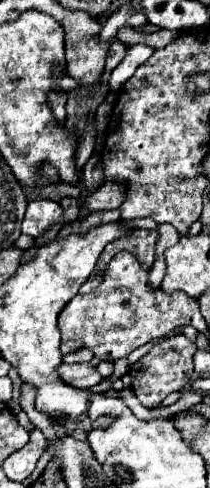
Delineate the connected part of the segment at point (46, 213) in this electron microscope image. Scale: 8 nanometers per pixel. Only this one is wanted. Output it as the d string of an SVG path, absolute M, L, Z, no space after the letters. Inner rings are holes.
M53 200L29 202L23 218L23 234L39 238L51 224L63 220L63 208Z

